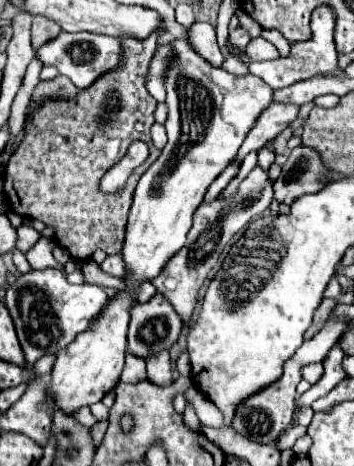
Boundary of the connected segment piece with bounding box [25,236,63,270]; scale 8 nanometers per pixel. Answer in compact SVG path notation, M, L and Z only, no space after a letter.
M41 236L39 242L33 248L29 248L29 252L25 256L27 256L29 264L37 270L43 270L43 268L61 268L63 270L63 266L53 258L53 248L55 246L57 244L55 244L53 238Z

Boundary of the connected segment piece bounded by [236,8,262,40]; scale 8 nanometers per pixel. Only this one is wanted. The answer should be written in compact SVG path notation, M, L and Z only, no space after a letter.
M239 8L236 12L239 18L239 27L251 36L251 40L261 35L262 28L242 8Z

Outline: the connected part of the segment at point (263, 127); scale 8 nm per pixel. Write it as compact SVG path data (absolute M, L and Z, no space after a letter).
M271 104L271 108L267 108L261 114L261 120L257 120L257 124L251 128L245 142L241 144L237 152L241 154L241 160L251 150L263 148L267 140L281 134L293 120L296 120L297 116L299 116L299 106L295 104Z

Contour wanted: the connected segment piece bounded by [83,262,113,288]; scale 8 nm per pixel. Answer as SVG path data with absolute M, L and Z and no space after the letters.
M85 262L85 264L83 264L83 272L85 272L85 280L87 280L89 284L111 286L111 288L113 288L113 276L105 276L93 262Z

